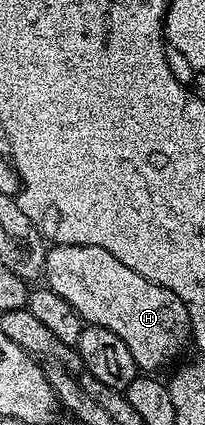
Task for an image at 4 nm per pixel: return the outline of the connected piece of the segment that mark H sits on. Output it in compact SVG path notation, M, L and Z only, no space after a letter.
M66 245L53 246L52 252L42 259L42 275L47 286L58 295L63 303L67 303L85 324L93 327L110 329L126 343L130 349L130 357L136 362L137 368L144 373L156 373L159 367L164 367L180 351L184 343L184 335L189 334L188 314L184 303L170 289L152 283L142 273L134 273L130 265L122 265L114 253L106 253L106 249L94 245Z

